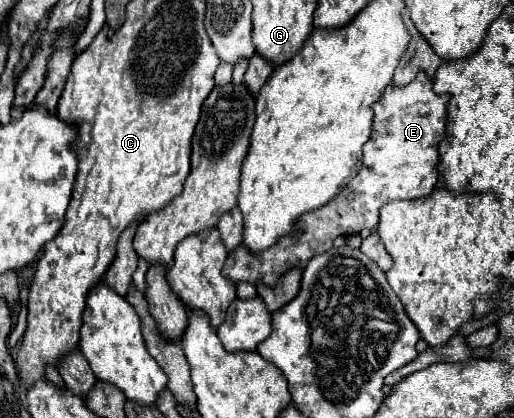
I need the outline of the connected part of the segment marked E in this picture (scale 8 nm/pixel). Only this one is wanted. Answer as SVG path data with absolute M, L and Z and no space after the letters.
M424 71L404 87L388 85L382 99L374 105L372 133L364 145L364 159L356 177L330 203L312 213L304 213L296 221L296 231L280 237L272 247L252 253L244 245L238 245L228 255L222 275L234 283L258 283L260 277L264 277L266 285L274 285L290 267L304 267L314 255L328 251L338 235L346 237L362 229L372 229L378 223L380 207L388 201L426 197L438 183L438 147L440 139L444 139L448 99L448 93L438 95L432 91L432 81Z

